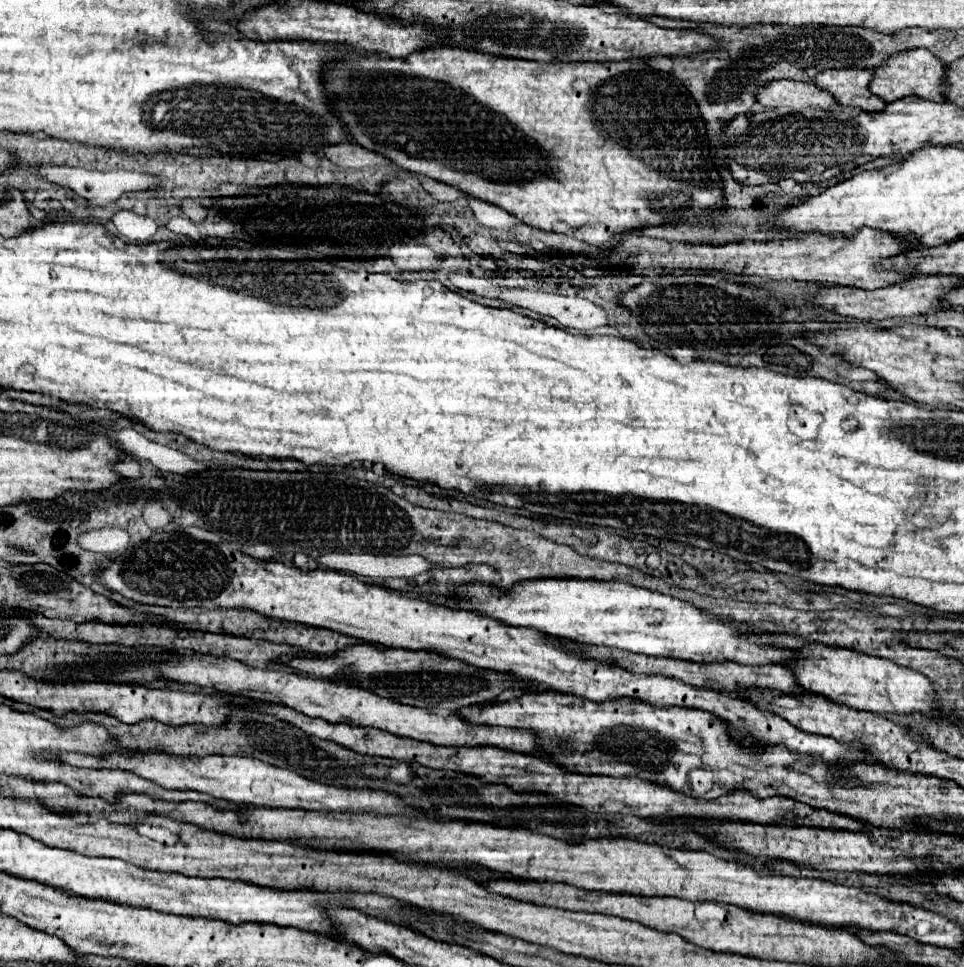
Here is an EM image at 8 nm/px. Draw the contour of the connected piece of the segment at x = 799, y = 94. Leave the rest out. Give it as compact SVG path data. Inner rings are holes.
M773 80L771 84L759 88L755 100L765 108L791 108L791 110L839 106L829 92L815 88L815 84L793 80Z

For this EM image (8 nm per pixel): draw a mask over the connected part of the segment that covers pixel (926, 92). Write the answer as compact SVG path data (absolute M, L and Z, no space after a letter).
M915 48L907 52L895 52L887 64L881 64L873 70L873 80L869 84L869 90L879 96L885 102L893 102L905 96L919 96L931 102L945 102L945 66L927 50L927 48Z

